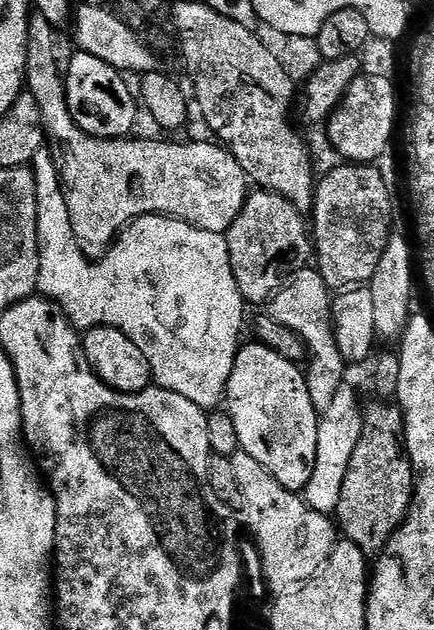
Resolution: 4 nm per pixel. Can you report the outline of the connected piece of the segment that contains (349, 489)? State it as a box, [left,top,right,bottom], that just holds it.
[333,442,409,552]

